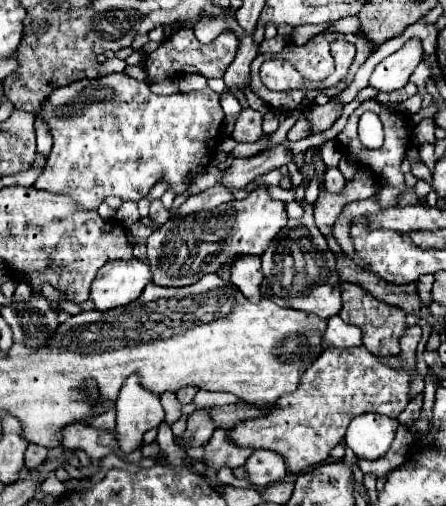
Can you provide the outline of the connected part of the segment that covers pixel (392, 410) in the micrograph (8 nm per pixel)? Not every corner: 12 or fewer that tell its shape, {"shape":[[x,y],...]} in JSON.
{"shape":[[328,348],[274,414],[238,422],[238,446],[290,474],[322,464],[352,418],[396,418],[408,370]]}

